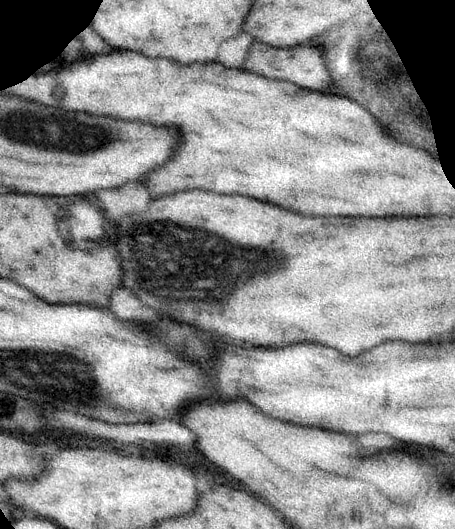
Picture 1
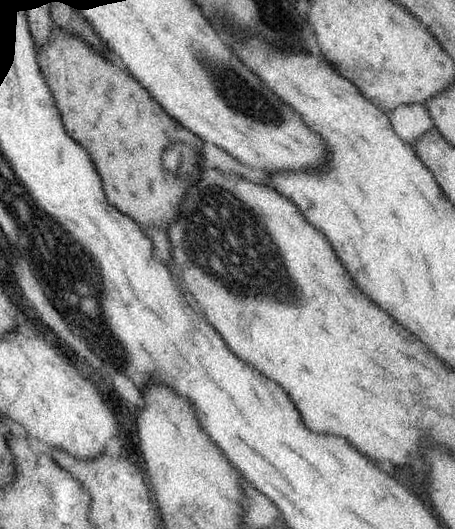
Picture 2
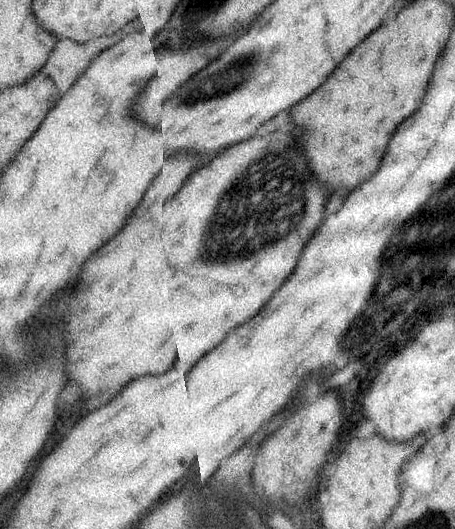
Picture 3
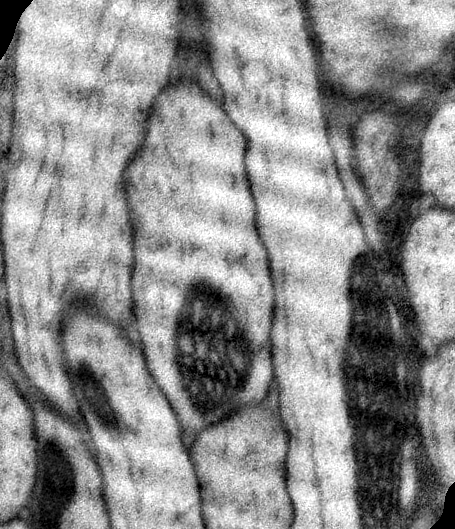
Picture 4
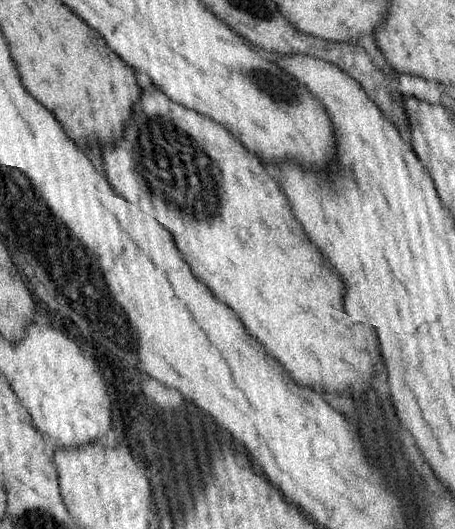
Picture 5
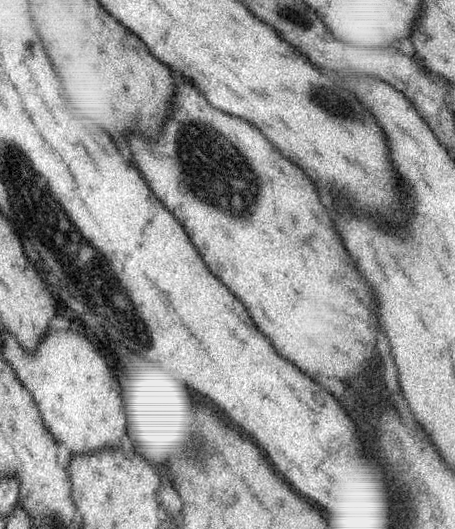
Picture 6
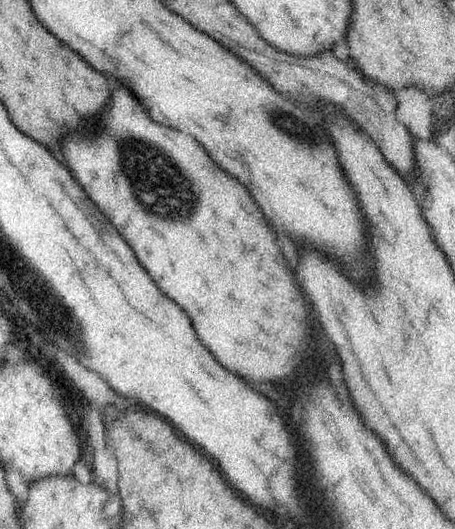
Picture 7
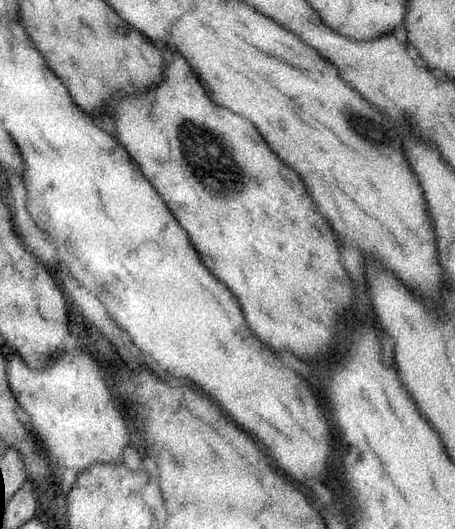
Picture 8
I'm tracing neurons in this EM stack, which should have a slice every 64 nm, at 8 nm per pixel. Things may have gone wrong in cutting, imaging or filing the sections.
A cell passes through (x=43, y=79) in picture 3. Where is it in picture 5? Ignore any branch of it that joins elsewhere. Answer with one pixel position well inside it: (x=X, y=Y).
(x=431, y=130)

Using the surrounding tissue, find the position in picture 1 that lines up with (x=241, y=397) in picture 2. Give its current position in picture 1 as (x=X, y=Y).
(x=276, y=372)

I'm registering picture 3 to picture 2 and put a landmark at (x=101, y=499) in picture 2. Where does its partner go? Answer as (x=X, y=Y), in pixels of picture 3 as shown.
(x=379, y=473)

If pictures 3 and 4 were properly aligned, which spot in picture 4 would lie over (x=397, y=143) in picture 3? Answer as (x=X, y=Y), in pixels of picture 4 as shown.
(x=294, y=469)

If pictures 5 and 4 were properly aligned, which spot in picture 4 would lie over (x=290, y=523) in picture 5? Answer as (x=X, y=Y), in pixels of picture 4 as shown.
(x=324, y=26)

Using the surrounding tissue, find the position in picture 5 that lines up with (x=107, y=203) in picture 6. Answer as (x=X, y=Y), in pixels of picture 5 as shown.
(x=93, y=206)

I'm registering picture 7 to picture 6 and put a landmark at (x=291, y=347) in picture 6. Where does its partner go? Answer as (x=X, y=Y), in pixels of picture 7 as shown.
(x=239, y=361)

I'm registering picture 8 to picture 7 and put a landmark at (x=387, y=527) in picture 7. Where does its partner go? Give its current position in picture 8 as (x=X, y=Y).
(x=432, y=519)

